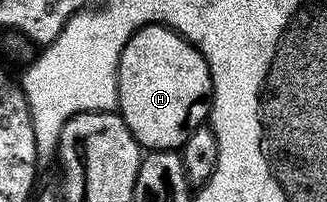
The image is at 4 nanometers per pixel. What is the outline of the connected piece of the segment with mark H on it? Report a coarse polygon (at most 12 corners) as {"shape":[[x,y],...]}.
{"shape":[[170,24],[119,56],[117,112],[144,150],[208,120],[211,72]]}

